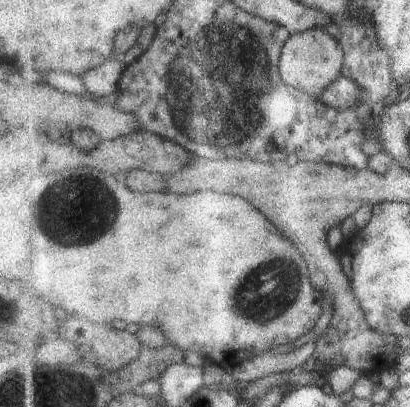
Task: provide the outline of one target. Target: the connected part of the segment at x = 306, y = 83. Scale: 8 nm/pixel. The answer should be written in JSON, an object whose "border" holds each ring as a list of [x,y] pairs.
{"border":[[[325,28],[303,30],[301,33],[291,33],[289,42],[281,56],[281,75],[287,83],[297,89],[305,90],[315,98],[329,88],[342,75],[345,68],[345,50],[341,41],[336,40]]]}

